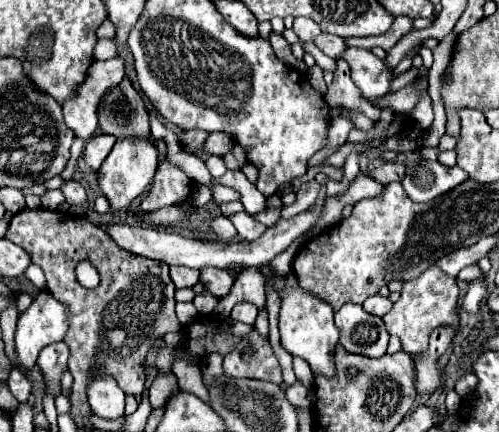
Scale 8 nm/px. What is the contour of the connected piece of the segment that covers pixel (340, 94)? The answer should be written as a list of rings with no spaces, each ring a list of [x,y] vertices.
[[[337,60],[337,72],[335,72],[335,80],[333,84],[327,88],[325,92],[325,102],[335,108],[335,106],[343,106],[343,108],[361,108],[361,112],[369,112],[367,116],[377,122],[379,120],[379,108],[371,106],[369,102],[363,100],[359,88],[353,84],[353,80],[349,78],[349,64],[345,60]]]

